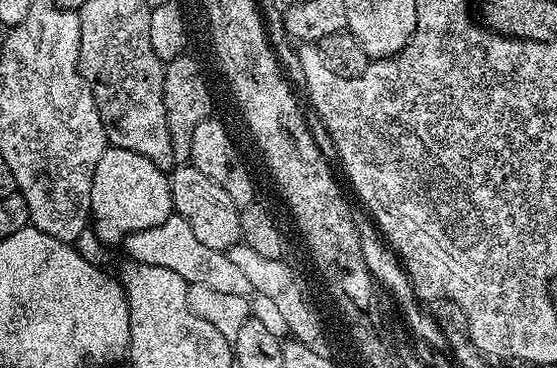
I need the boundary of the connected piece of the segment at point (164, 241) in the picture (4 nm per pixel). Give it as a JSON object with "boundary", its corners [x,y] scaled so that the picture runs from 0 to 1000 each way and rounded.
{"boundary":[[[321,584],[302,590],[276,617],[262,617],[246,633],[235,633],[219,658],[219,674],[232,688],[235,707],[248,720],[282,720],[298,726],[298,736],[312,736],[312,747],[327,747],[336,774],[354,772],[377,780],[397,799],[424,802],[443,810],[454,793],[449,758],[420,715],[413,715],[408,685],[368,671],[341,628],[341,606]]]}

